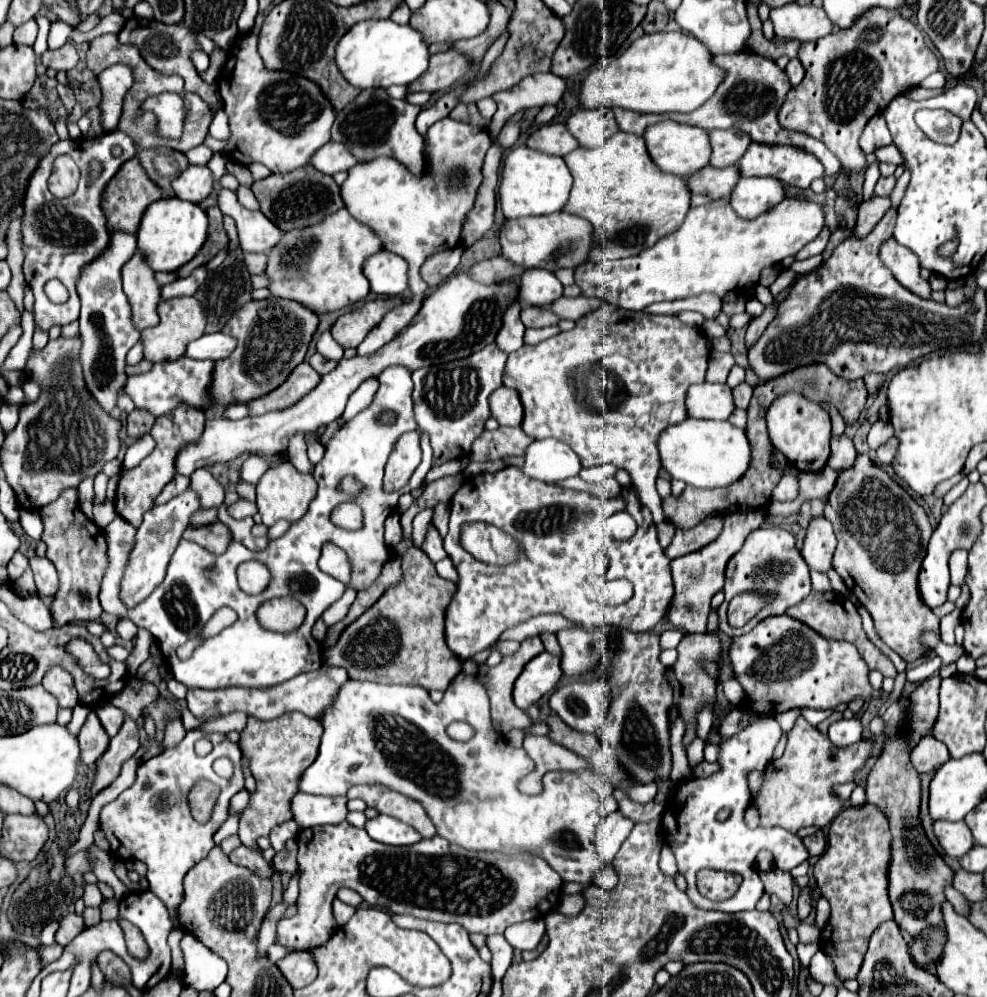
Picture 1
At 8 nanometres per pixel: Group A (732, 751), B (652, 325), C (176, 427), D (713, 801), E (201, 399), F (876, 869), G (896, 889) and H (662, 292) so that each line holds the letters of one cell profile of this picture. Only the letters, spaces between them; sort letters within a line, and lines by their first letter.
A D
B
C
E
F
G
H

